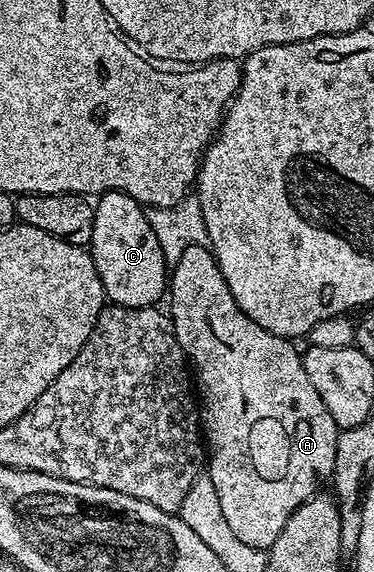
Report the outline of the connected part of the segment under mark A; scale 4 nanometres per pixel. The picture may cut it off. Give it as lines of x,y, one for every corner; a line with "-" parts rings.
192,245
187,247
187,251
183,251
183,255
179,255
167,277
168,301
167,312
172,320
173,333
177,337
179,347
192,364
193,361
197,364
195,385
200,393
199,416
203,426
203,437
207,442
207,475
211,483
215,483
215,495
219,495
219,507
223,511
223,519
227,519
229,533
235,535
239,543
247,543
247,547
252,549
268,550
283,531
290,515
318,492
317,484
320,481
328,482
332,478
339,432
335,419
331,419
331,411
327,411
323,399
319,399
319,391
315,391
311,379
307,379
307,371
301,362
301,353
293,346
296,344
290,338
271,335
271,331
263,331
263,327
259,327
255,319
243,315
243,311
235,303
235,295
231,295
231,287
227,287
227,279
223,279
219,271
219,263
214,259
212,249
205,245

